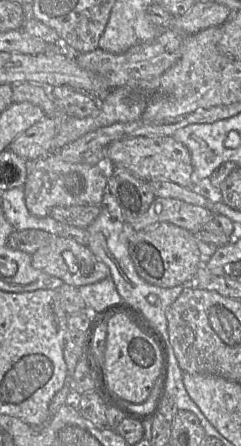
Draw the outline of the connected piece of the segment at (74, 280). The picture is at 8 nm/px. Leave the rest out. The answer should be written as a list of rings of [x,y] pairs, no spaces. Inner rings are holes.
[[[54,236],[50,242],[31,255],[32,266],[64,284],[81,287],[110,277],[107,265],[87,246],[76,241]]]

